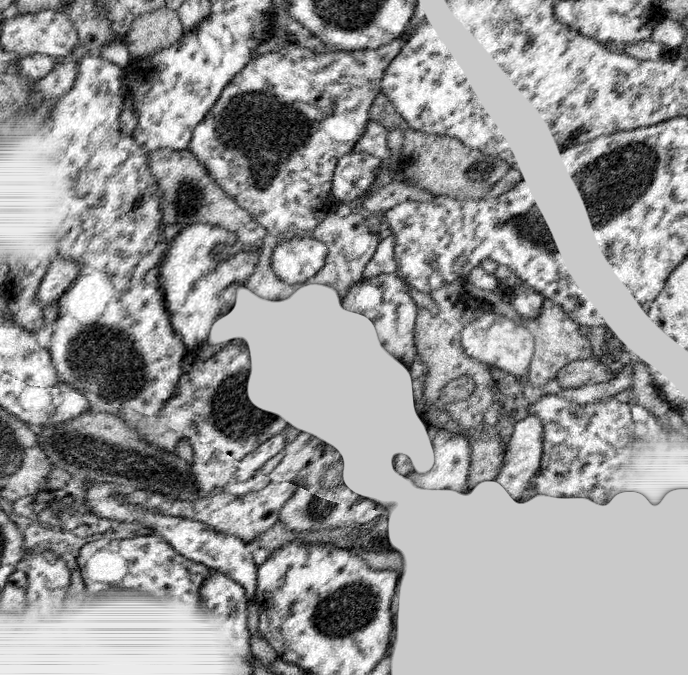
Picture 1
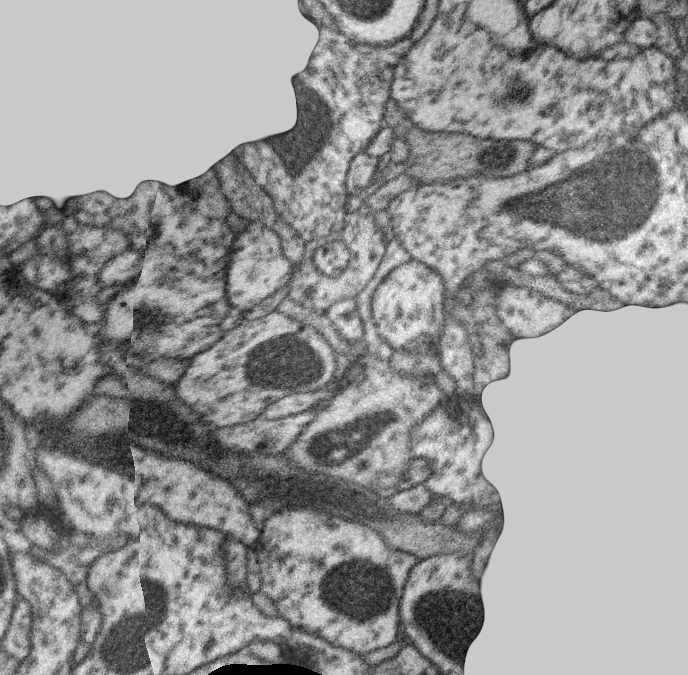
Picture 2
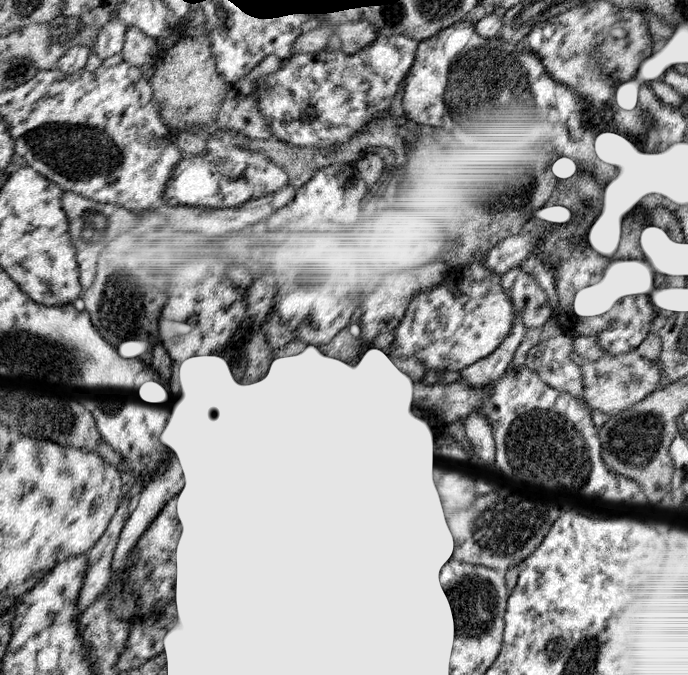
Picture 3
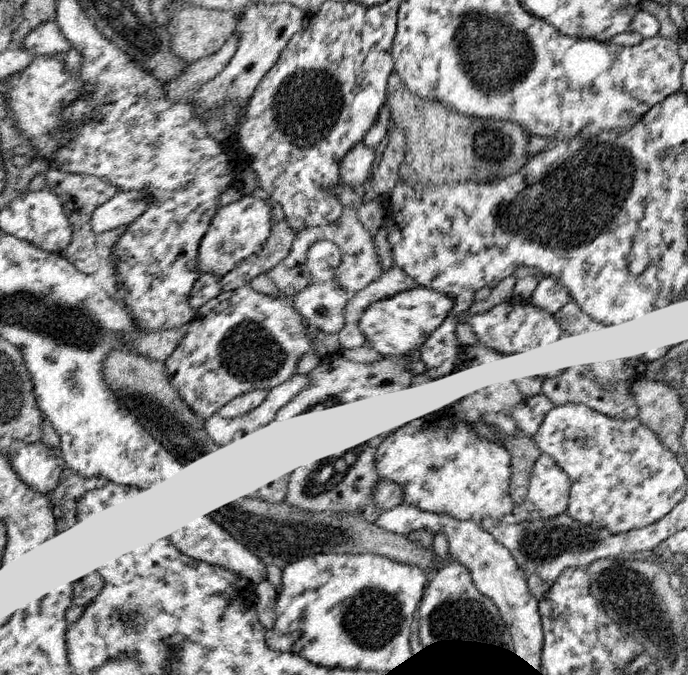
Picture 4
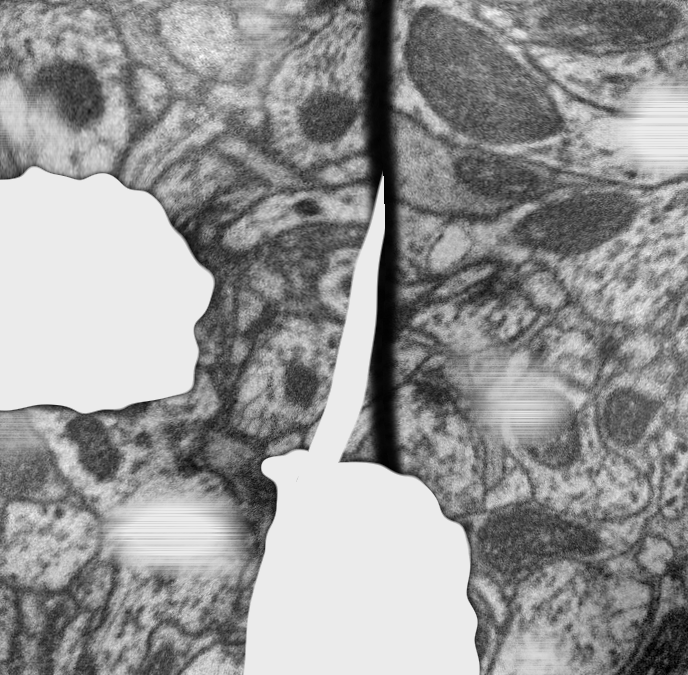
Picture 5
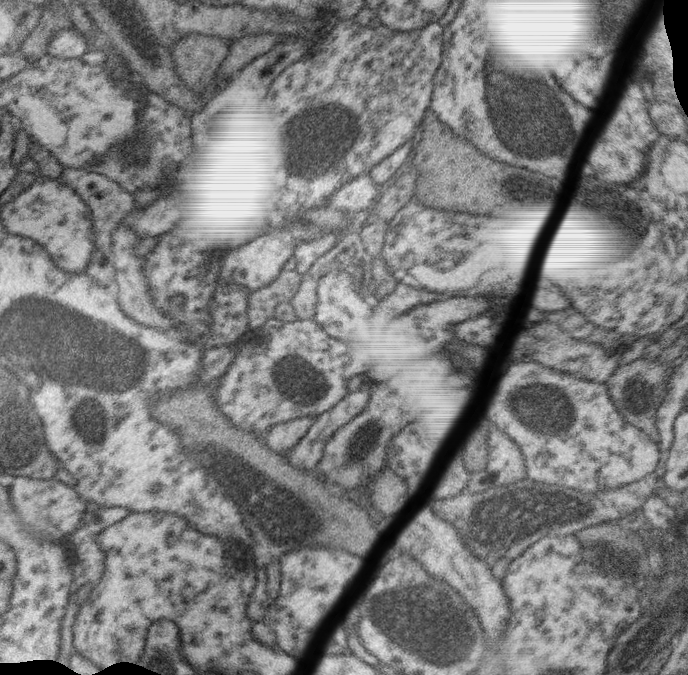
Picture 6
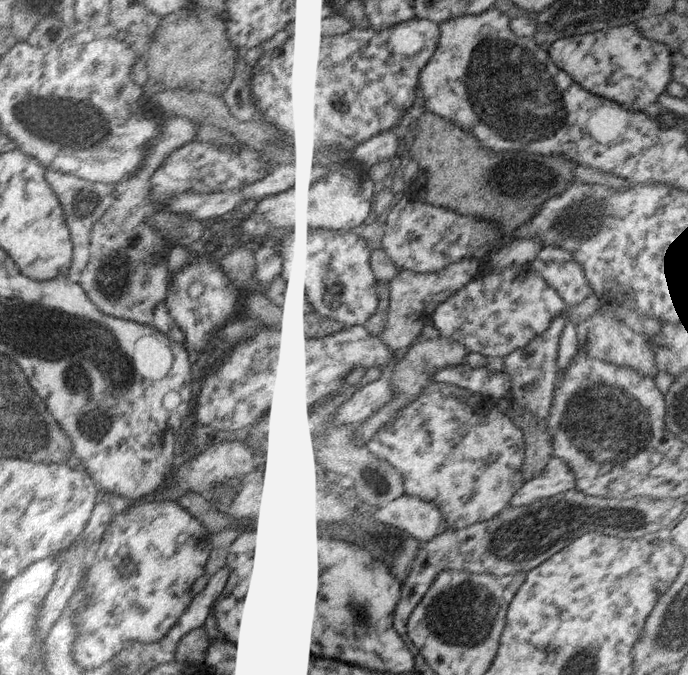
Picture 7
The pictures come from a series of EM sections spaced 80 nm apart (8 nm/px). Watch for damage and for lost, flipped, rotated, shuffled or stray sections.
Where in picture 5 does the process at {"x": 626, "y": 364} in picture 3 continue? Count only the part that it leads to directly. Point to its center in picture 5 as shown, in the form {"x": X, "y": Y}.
{"x": 635, "y": 349}

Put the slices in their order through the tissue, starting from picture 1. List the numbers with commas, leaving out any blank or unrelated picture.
1, 2, 4, 6, 5, 7, 3

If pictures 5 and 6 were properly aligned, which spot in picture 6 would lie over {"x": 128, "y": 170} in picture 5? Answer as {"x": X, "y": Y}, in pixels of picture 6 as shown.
{"x": 158, "y": 172}

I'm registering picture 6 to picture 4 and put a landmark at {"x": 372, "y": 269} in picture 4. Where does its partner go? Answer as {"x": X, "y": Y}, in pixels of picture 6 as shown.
{"x": 379, "y": 285}

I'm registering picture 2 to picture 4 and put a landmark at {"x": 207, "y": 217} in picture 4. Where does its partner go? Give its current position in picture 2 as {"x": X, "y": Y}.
{"x": 230, "y": 247}

